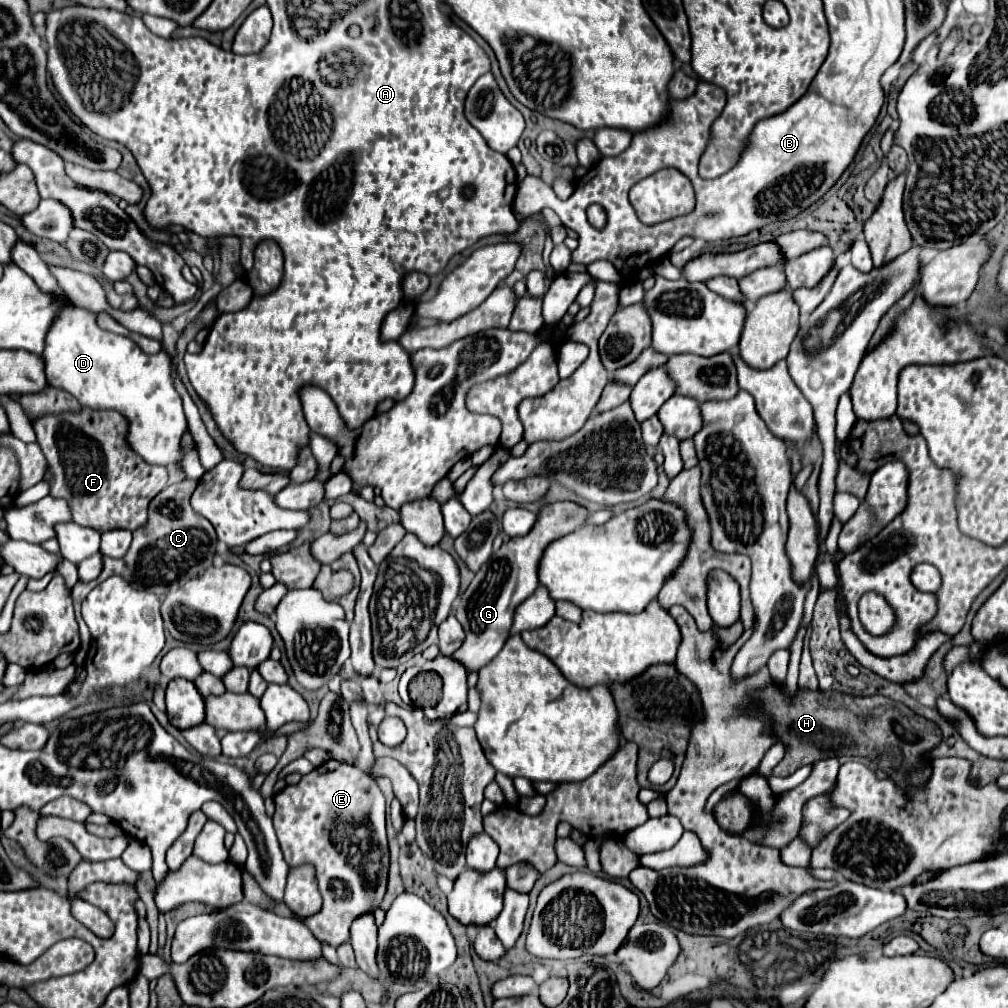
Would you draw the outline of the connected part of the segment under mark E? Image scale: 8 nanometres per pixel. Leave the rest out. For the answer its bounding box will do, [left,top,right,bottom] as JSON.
[274,761,388,947]

